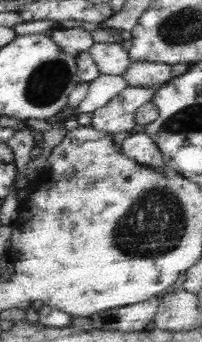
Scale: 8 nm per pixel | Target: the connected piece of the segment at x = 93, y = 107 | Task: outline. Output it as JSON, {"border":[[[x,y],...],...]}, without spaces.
{"border":[[[101,73],[94,81],[89,83],[88,92],[79,106],[73,111],[70,110],[68,115],[60,117],[53,125],[64,126],[67,120],[77,119],[77,116],[81,113],[94,113],[128,86],[124,75],[106,75]]]}

